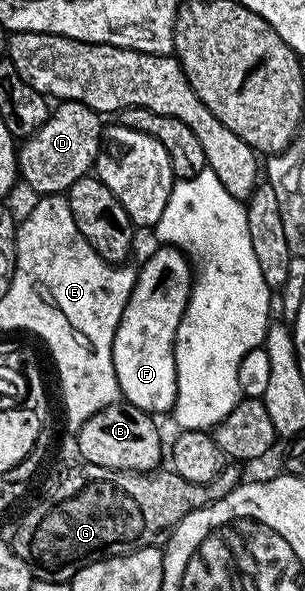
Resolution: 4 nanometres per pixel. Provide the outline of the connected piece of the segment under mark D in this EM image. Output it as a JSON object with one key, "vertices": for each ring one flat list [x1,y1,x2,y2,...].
{"vertices":[[61,101,52,108,47,120,34,135,20,144,17,170,20,182,26,183,38,196,68,192,75,181,94,170,103,147,102,116,82,103]]}

